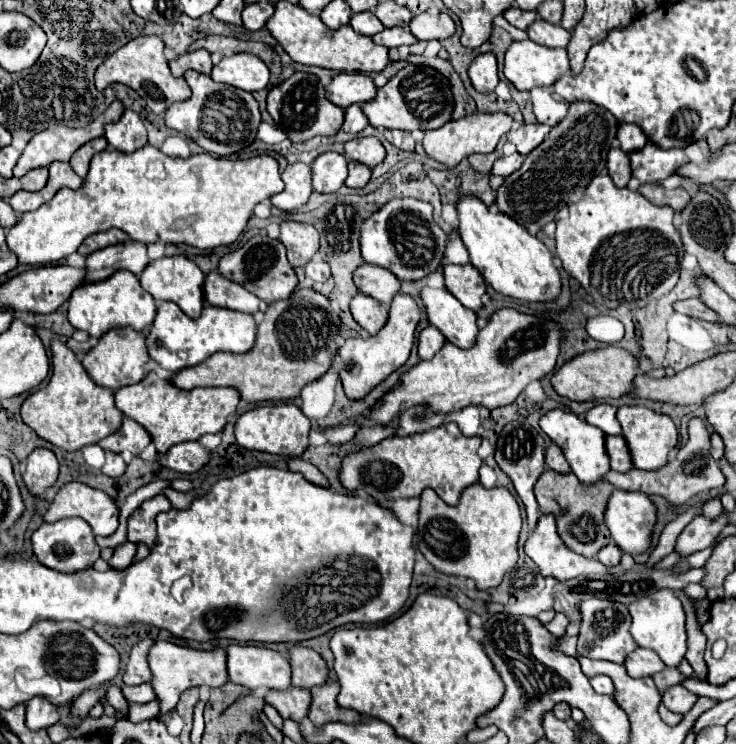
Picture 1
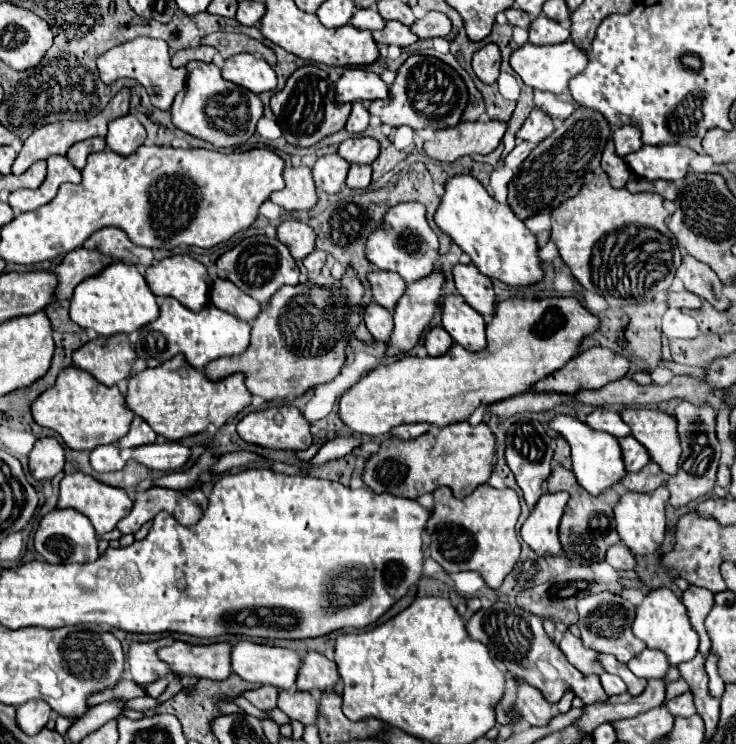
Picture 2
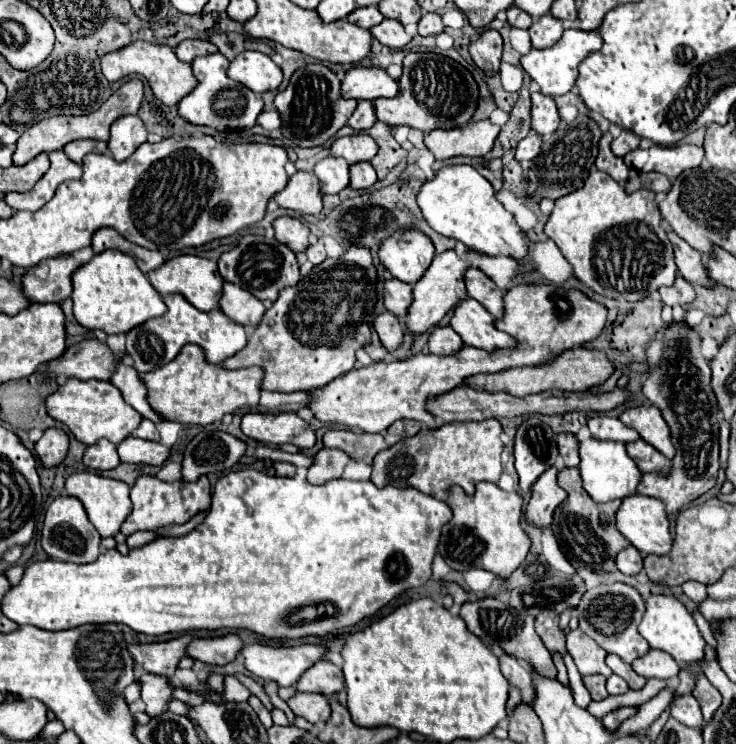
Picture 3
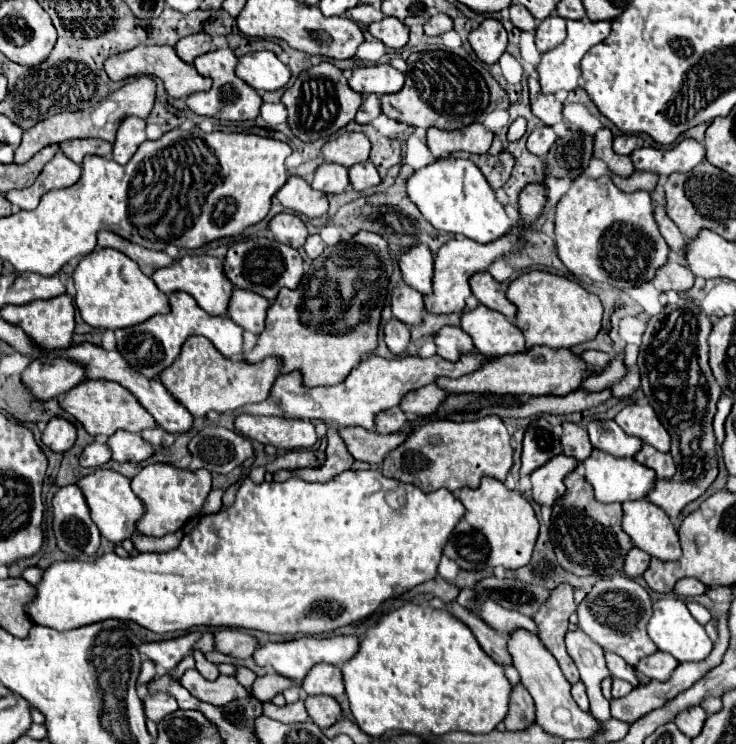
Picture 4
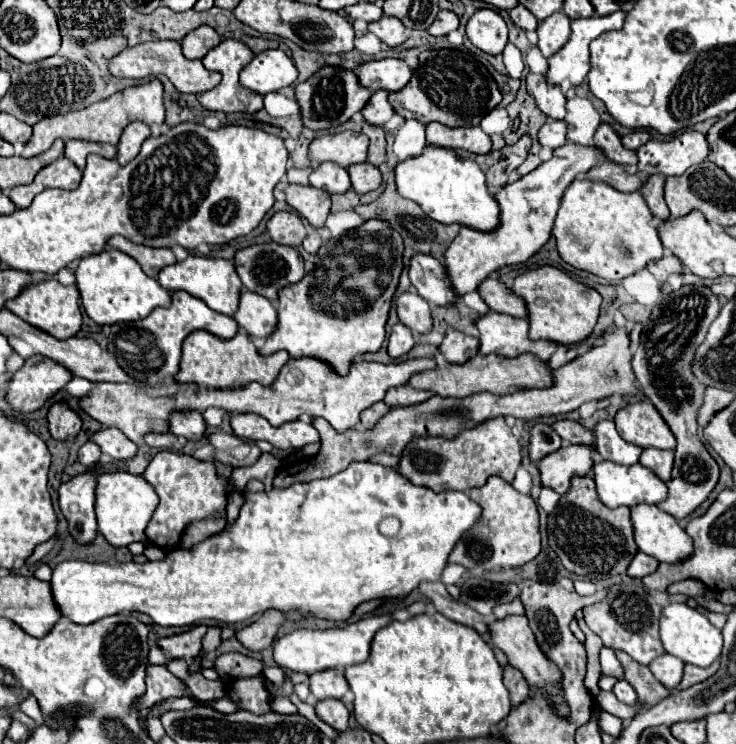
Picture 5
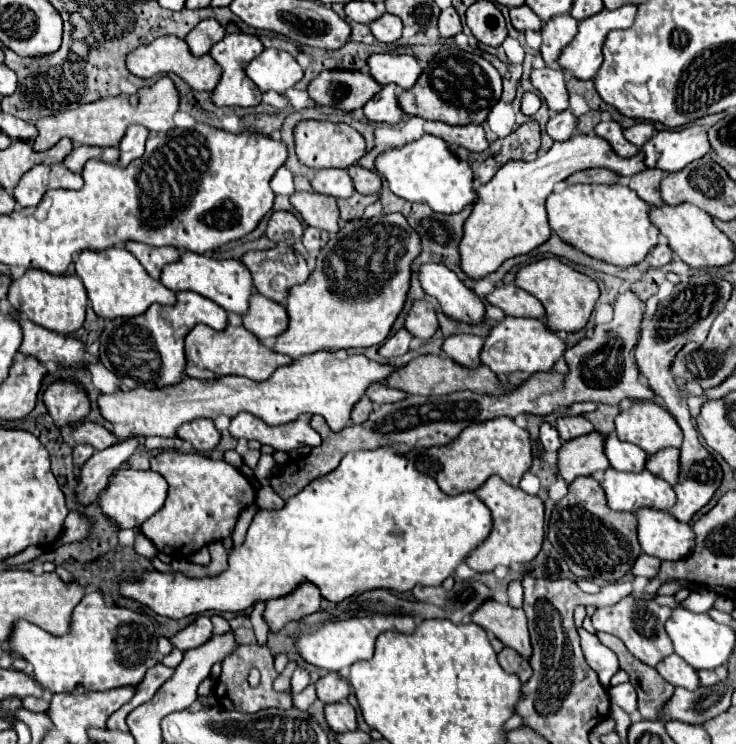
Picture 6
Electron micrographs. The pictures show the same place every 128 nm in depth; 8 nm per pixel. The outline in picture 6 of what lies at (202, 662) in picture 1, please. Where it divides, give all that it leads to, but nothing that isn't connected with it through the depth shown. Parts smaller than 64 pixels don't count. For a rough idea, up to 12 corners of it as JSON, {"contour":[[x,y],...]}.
{"contour":[[312,584],[284,600],[268,600],[262,618],[270,632],[318,610]]}

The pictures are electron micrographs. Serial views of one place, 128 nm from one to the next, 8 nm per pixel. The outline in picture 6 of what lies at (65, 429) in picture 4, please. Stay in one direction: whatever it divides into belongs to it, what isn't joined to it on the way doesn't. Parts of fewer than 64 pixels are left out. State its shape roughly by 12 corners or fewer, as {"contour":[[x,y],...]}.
{"contour":[[54,382],[44,404],[60,428],[90,412],[86,392],[72,382]]}

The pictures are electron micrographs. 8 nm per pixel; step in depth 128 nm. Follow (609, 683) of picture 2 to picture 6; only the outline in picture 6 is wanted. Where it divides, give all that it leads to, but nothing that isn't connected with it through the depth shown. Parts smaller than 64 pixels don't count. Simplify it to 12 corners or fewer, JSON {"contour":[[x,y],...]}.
{"contour":[[618,684],[608,690],[610,702],[626,712],[636,710],[632,684]]}

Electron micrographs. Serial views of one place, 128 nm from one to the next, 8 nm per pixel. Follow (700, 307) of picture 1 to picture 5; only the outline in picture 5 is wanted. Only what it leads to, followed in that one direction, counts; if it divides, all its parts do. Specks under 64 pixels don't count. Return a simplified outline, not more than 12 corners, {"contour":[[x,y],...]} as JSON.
{"contour":[[676,256],[648,264],[658,282],[666,282],[670,274],[682,274],[684,266]]}

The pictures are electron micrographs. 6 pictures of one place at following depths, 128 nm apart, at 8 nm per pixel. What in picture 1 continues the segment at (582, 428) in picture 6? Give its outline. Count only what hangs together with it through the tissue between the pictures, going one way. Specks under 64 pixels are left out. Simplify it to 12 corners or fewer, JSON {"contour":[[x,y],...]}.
{"contour":[[554,444],[546,450],[546,466],[568,474],[570,464]]}

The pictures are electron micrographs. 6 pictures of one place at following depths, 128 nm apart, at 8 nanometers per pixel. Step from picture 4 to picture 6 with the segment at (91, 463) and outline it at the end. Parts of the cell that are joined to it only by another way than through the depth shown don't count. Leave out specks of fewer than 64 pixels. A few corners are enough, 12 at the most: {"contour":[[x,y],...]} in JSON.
{"contour":[[90,444],[74,448],[74,464],[86,464],[94,448]]}

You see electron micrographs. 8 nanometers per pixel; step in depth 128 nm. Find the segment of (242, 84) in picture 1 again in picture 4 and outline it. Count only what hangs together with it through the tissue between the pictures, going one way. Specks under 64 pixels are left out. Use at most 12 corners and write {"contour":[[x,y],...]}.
{"contour":[[272,52],[238,58],[236,76],[254,90],[278,90],[290,70]]}

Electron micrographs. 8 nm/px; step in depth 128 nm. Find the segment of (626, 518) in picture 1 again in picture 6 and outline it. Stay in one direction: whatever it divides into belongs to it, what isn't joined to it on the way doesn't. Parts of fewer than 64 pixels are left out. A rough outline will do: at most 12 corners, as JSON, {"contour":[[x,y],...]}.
{"contour":[[640,508],[638,540],[646,554],[682,560],[694,530],[672,514]]}

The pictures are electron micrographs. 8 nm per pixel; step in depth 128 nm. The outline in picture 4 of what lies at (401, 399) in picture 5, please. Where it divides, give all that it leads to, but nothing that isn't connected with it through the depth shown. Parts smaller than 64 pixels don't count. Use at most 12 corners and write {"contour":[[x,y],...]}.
{"contour":[[428,384],[404,396],[410,420],[434,416],[450,394]]}

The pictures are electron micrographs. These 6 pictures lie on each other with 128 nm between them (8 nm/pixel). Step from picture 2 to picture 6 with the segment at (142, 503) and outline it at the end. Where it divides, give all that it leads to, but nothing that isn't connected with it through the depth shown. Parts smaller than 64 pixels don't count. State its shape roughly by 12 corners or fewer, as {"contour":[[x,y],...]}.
{"contour":[[162,450],[168,496],[140,532],[172,560],[226,538],[256,500],[224,460]]}

